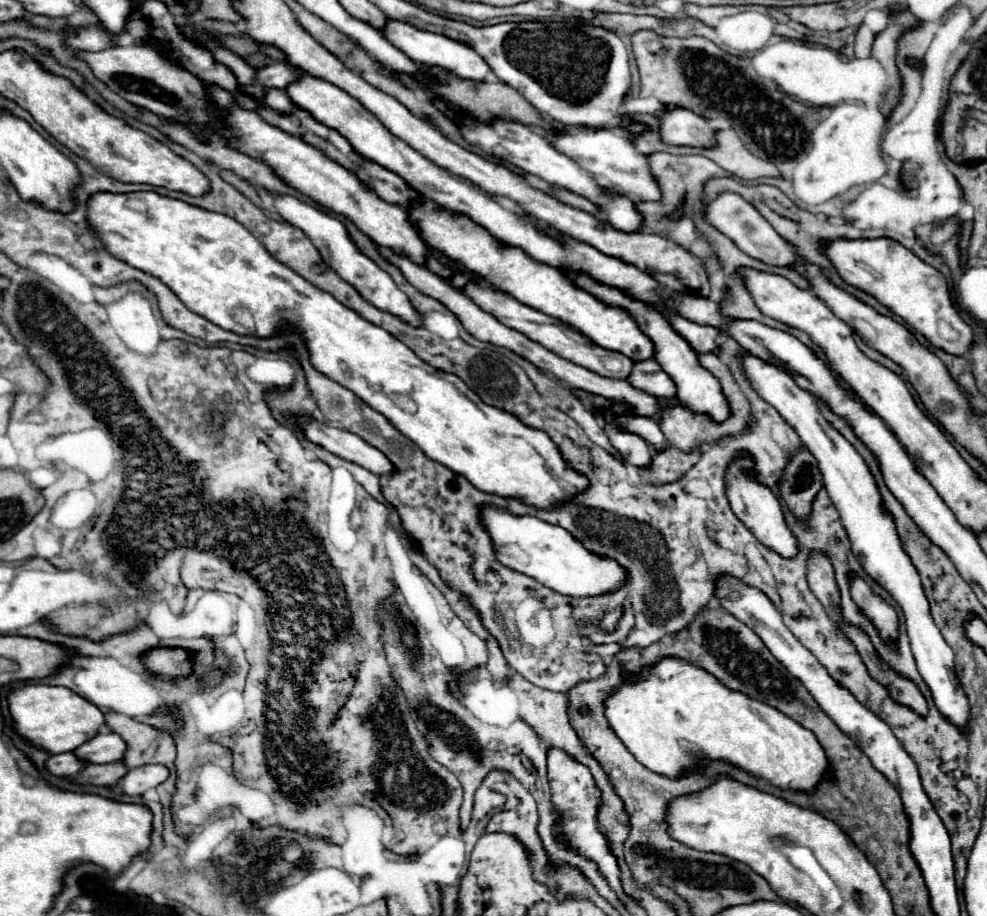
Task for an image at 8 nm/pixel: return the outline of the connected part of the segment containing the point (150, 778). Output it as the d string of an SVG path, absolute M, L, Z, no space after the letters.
M143 765L137 769L129 769L129 773L121 779L121 783L117 783L117 787L135 797L135 795L143 795L147 789L161 785L163 781L169 779L169 769L165 765Z

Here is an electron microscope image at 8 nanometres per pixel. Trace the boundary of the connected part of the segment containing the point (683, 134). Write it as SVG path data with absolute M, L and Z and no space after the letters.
M673 107L659 117L659 135L667 145L691 145L691 147L713 147L715 129L707 121L689 109Z

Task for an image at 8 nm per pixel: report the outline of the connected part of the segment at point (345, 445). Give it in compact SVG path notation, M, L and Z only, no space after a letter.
M325 421L305 423L305 435L313 443L319 443L327 451L331 451L333 455L355 465L361 465L379 477L389 477L397 471L395 465L379 449L375 449L373 445L369 445L367 441L349 431L327 425Z

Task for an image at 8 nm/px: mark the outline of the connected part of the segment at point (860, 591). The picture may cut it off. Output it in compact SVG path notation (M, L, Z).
M857 575L851 579L851 597L859 605L861 613L873 621L885 641L897 639L897 613L881 597L877 597L871 587Z

